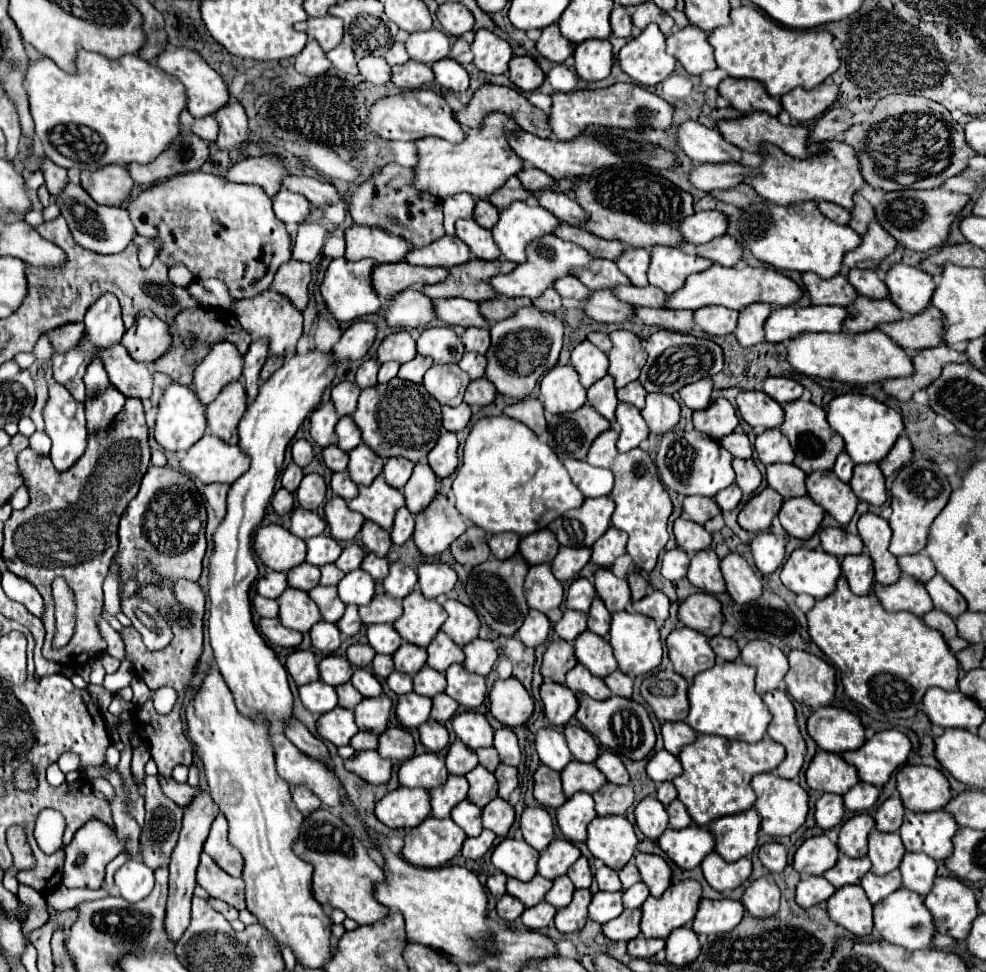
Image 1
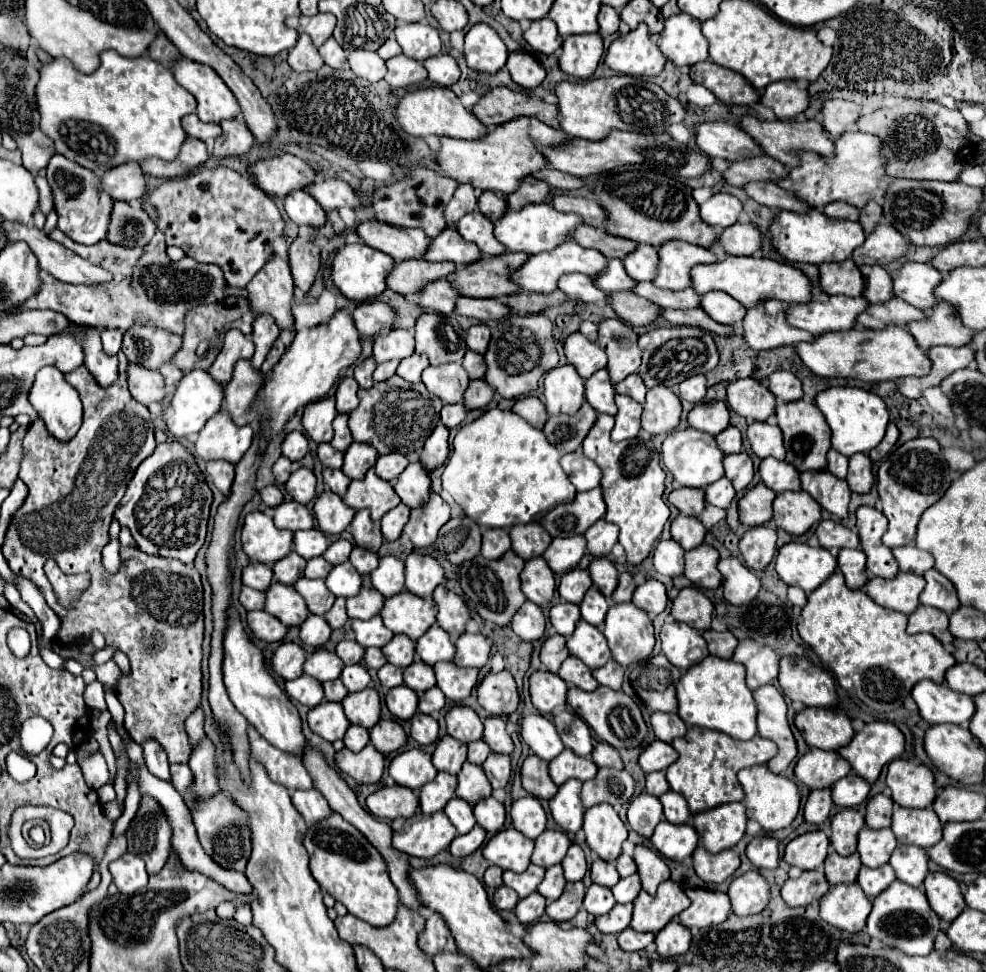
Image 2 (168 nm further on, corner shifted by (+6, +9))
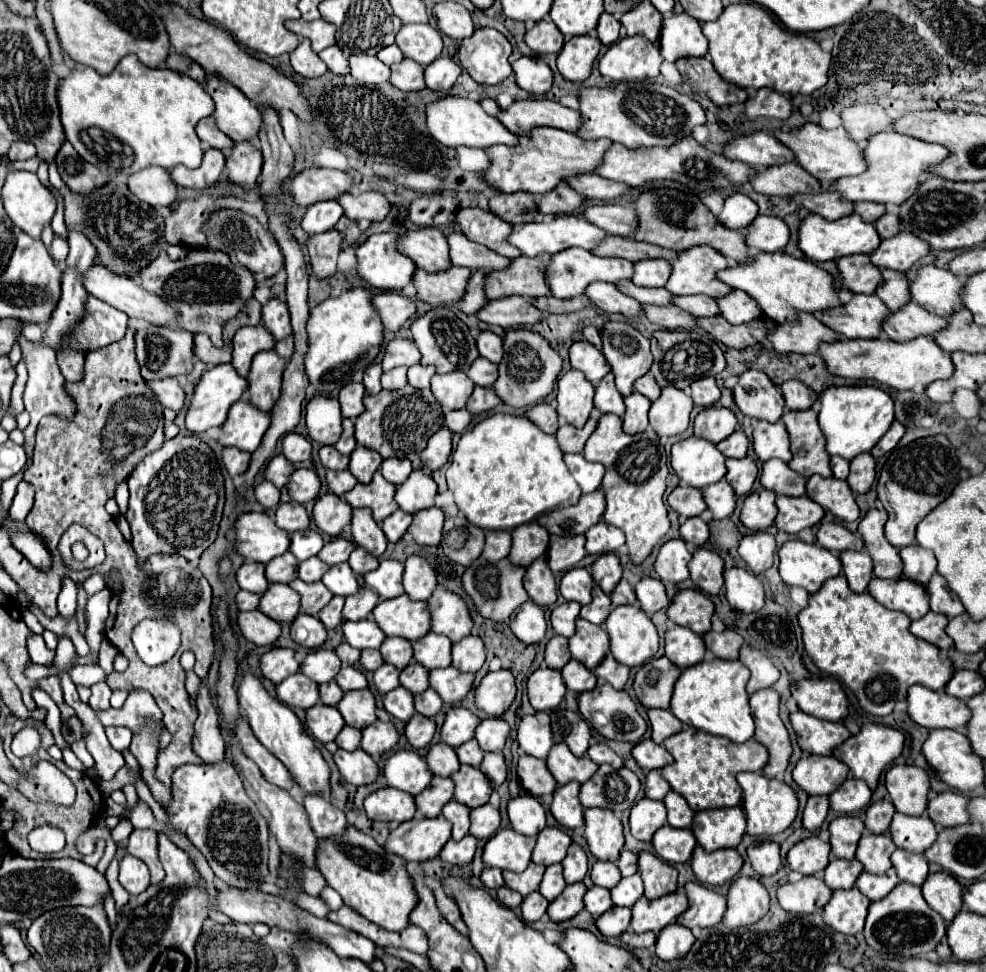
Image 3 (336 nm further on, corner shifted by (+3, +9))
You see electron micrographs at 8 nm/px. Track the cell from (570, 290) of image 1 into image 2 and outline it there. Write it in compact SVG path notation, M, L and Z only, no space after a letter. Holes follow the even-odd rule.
M571 273L567 277L559 279L559 289L563 293L567 293L569 299L575 301L583 301L583 303L599 303L599 301L607 301L609 295L601 289L595 287L593 279L581 273Z

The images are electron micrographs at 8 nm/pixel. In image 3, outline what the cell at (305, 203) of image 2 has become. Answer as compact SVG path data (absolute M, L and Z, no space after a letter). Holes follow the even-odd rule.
M318 201L306 209L300 225L308 235L324 233L324 231L334 229L334 225L342 217L342 213L344 211L336 201L322 201L322 203Z

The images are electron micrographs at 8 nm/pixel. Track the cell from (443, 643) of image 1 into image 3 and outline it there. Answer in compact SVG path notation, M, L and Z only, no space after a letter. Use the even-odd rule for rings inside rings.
M426 633L422 639L412 643L414 647L414 659L424 665L428 671L438 669L438 667L448 667L452 657L452 641L448 637L436 635L436 633Z

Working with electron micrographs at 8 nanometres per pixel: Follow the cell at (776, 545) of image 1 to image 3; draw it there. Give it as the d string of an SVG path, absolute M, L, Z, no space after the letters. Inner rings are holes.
M756 531L752 535L742 537L738 547L740 557L754 573L762 573L772 567L774 551L776 551L776 539L772 533L766 533L766 531Z

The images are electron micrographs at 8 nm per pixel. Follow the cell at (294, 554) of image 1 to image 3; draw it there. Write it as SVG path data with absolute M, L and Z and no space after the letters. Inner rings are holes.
M242 513L236 519L236 551L242 557L266 565L270 559L286 553L288 547L288 533L278 529L270 515Z

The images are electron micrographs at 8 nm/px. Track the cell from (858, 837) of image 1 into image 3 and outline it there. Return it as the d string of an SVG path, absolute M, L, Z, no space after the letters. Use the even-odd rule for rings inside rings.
M840 815L830 823L830 845L838 859L852 859L856 843L864 833L864 821L854 815Z

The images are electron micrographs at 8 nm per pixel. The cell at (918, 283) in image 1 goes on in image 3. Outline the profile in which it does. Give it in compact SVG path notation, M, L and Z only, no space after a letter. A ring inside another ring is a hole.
M922 265L910 285L912 299L940 317L950 317L958 307L962 307L960 291L960 279L948 269L938 269L936 265Z

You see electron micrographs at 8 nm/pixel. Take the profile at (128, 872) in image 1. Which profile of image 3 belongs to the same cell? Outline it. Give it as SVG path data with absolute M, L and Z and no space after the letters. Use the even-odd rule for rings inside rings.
M126 855L120 861L120 885L130 895L138 895L138 893L146 891L146 887L150 885L150 871L148 871L146 863L138 861L132 855Z

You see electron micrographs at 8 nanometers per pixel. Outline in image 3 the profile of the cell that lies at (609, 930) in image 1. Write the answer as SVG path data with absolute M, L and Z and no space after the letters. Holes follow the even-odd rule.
M612 907L596 919L596 927L604 937L620 937L630 925L630 907Z

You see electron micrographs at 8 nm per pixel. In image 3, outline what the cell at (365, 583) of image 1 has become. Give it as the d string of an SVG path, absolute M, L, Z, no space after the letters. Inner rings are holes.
M340 563L340 565L330 567L330 571L324 573L322 583L324 583L334 595L342 595L342 597L354 595L354 593L358 593L358 589L360 589L360 587L358 587L358 581L356 581L356 575L354 575L354 571L350 569L348 563Z

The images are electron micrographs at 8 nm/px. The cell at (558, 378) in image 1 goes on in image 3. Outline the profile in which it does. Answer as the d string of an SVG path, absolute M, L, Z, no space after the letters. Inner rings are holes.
M570 369L558 379L556 393L556 411L560 423L568 423L574 427L582 427L592 411L594 385L576 369Z

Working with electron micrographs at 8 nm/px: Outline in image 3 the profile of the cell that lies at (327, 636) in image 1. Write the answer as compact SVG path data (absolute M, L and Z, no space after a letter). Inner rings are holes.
M300 613L292 627L290 627L290 637L302 645L302 647L308 647L308 649L318 649L324 645L326 641L326 627L322 625L322 621L318 617L312 617L312 615L304 615Z

